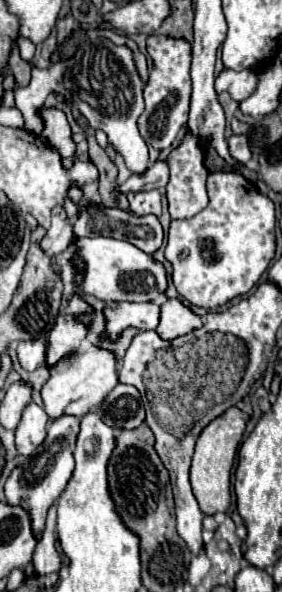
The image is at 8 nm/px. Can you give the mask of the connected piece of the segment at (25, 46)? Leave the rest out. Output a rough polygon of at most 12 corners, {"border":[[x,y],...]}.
{"border":[[20,37],[18,49],[24,61],[32,61],[36,45],[26,37]]}

